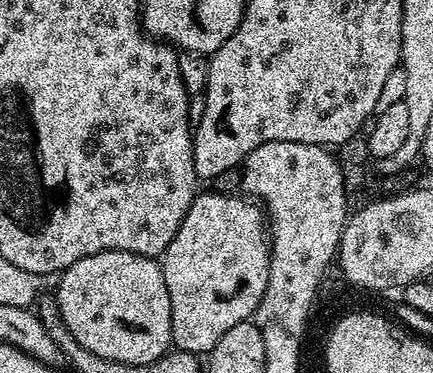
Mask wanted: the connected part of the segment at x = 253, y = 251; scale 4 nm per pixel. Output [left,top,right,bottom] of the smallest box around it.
[162,189,269,357]

